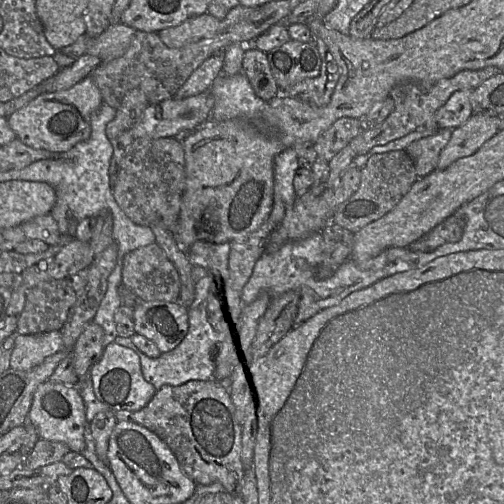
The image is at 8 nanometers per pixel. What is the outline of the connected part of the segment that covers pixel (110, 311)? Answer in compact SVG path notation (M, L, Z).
M117 257L114 273L108 278L107 291L96 312L94 322L102 327L104 331L102 345L105 348L114 342L118 336L115 328L114 316L119 307L122 306L118 293L118 287L122 284L122 268L124 258Z

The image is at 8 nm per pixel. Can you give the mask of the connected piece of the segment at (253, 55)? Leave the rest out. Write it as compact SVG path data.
M257 48L247 49L243 58L243 72L261 99L273 102L281 97L282 89L272 74L265 52Z

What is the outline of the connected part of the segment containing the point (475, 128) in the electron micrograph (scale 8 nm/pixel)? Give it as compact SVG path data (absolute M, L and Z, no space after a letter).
M472 114L458 128L452 129L451 138L442 149L436 169L444 170L458 159L468 157L499 131L500 117Z

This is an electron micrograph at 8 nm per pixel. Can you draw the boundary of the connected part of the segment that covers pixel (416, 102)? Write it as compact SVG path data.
M486 67L480 70L462 70L450 78L441 79L434 84L420 84L413 80L402 80L396 83L389 94L394 101L393 111L379 126L361 132L350 142L356 157L367 157L373 147L385 145L410 132L427 127L436 111L447 102L454 92L476 89L498 72L500 70L496 67Z

